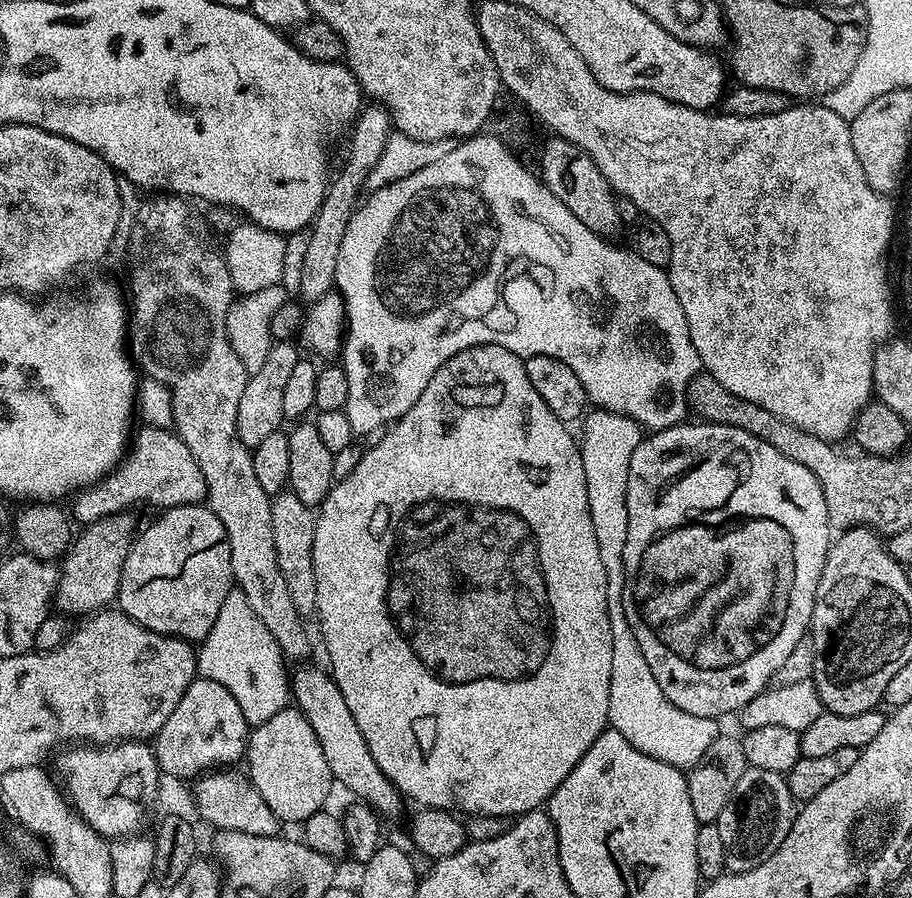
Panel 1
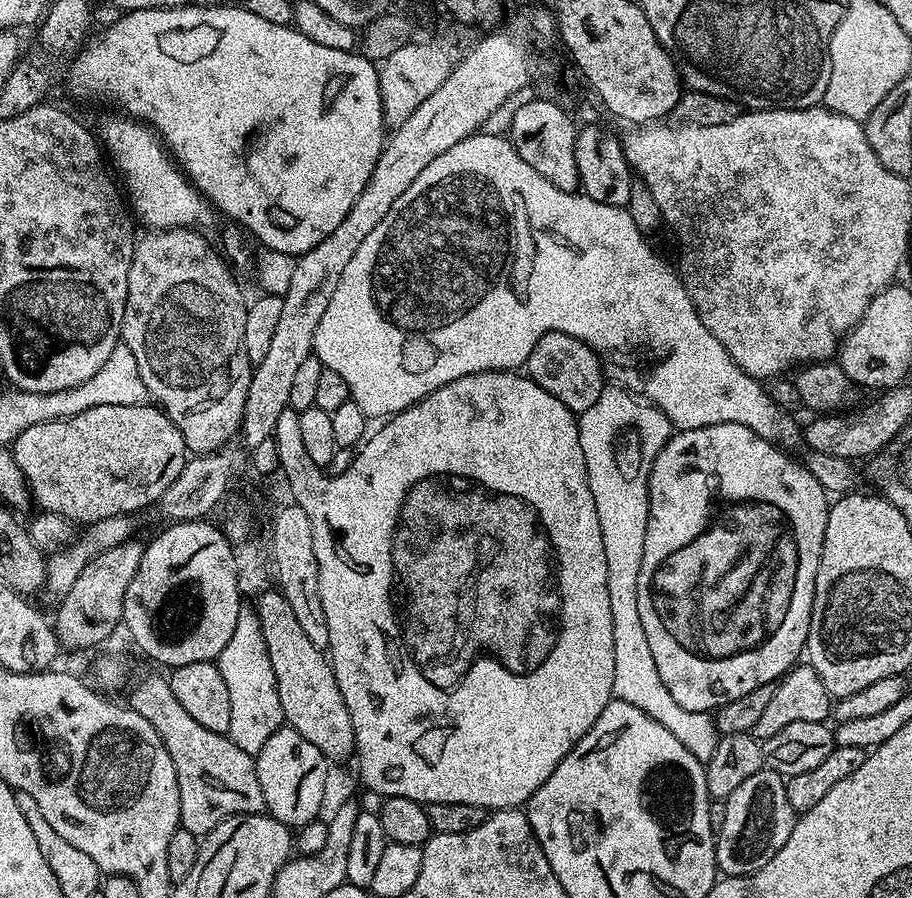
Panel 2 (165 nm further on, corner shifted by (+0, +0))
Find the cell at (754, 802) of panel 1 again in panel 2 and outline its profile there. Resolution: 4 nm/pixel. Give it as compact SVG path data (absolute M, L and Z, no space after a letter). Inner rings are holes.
M765 766L750 774L750 778L723 801L726 818L716 836L716 866L724 876L749 876L766 866L766 862L786 846L798 814L790 806L790 798L786 798L784 782L785 777Z

